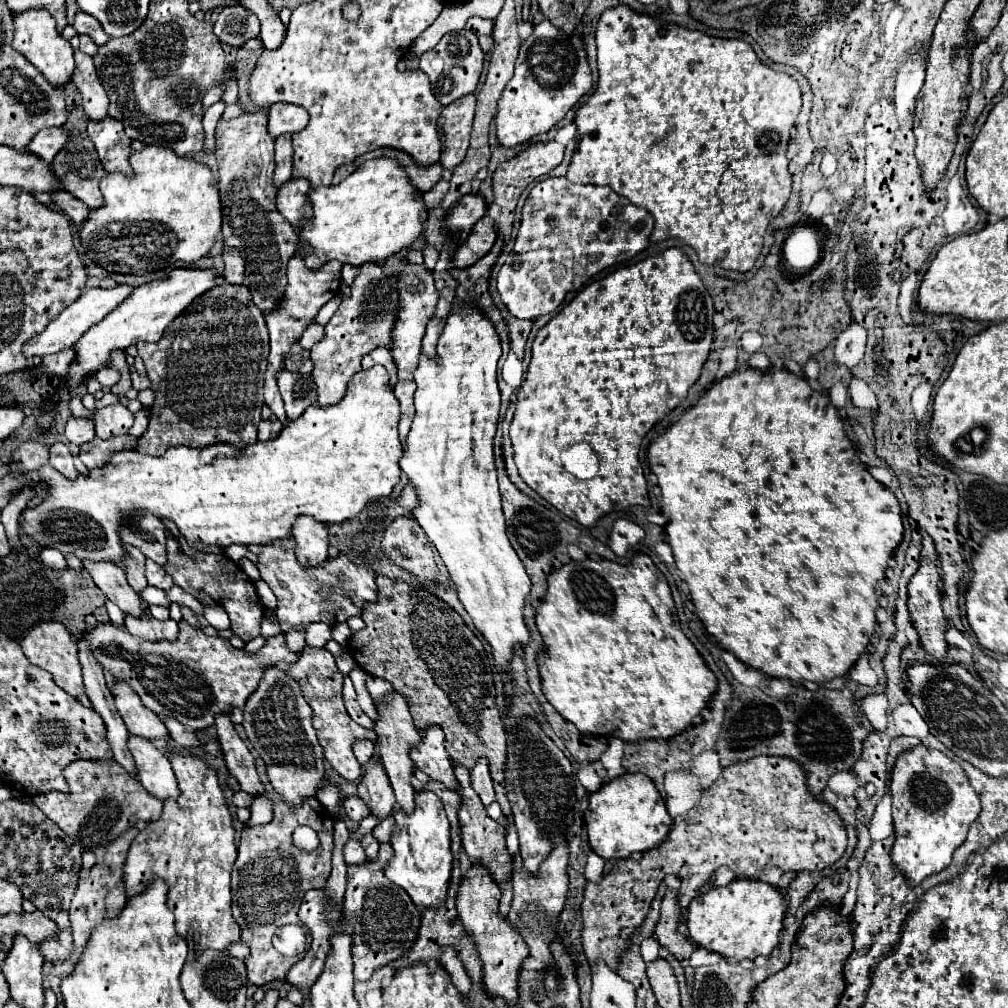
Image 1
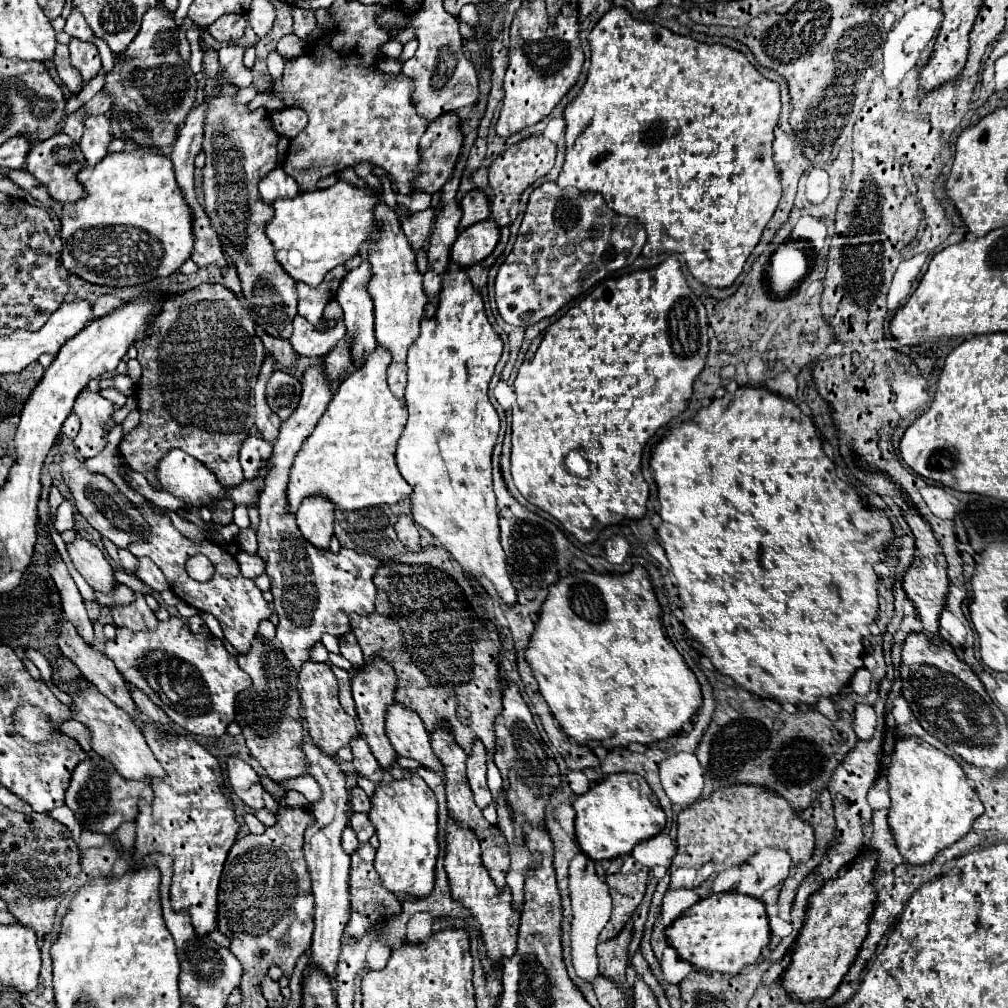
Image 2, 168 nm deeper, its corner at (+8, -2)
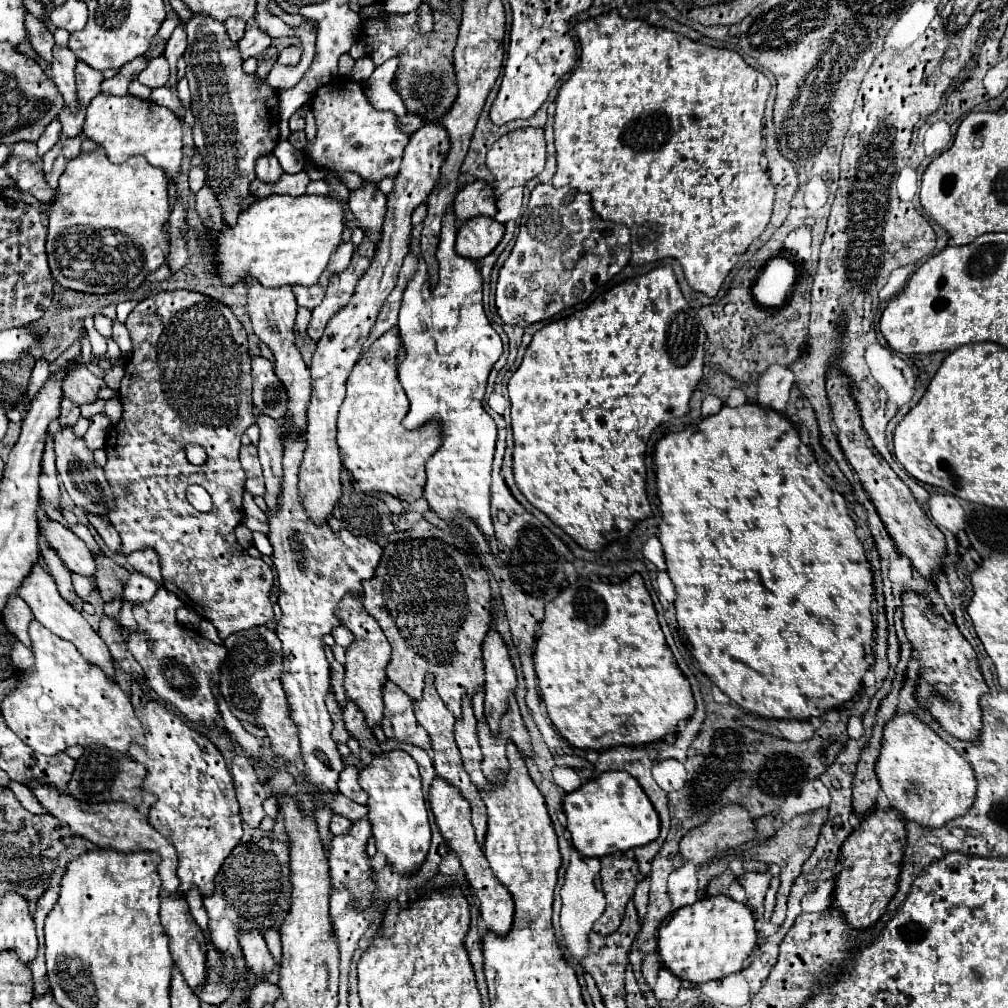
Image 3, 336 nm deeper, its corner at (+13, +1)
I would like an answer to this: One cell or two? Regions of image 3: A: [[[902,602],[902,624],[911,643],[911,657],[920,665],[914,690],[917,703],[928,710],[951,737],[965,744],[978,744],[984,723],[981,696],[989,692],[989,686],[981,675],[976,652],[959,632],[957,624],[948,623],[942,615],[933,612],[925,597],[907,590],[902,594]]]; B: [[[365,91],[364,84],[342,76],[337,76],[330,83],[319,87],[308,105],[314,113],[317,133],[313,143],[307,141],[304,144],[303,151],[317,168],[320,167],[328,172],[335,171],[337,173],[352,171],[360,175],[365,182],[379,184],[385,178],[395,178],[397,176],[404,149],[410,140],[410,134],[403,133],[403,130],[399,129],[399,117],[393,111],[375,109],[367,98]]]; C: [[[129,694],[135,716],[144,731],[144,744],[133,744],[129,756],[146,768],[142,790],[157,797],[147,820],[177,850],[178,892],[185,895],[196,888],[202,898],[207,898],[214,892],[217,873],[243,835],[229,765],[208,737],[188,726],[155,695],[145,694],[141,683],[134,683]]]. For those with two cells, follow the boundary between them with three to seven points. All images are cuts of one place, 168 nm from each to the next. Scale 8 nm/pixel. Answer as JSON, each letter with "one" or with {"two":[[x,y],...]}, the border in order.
{"A":"one","B":"one","C":"one"}

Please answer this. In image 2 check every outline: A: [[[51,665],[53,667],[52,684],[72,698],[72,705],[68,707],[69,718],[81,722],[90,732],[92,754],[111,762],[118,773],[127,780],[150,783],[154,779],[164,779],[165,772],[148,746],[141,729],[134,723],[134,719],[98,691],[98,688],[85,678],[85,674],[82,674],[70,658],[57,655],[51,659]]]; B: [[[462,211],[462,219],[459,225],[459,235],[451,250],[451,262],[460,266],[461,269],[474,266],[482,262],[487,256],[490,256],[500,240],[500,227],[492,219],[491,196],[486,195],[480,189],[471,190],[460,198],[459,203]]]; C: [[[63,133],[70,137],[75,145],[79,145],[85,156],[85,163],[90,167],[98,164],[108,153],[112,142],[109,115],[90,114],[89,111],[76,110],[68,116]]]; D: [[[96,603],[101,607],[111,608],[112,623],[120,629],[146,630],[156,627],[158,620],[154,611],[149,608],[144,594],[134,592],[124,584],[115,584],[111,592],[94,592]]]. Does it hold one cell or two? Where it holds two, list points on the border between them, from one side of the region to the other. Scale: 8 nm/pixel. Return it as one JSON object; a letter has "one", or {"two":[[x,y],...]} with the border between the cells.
{"A":"one","B":{"two":[[491,218],[472,223],[460,232]]},"C":{"two":[[80,113],[83,131],[79,144]]},"D":{"two":[[135,592],[134,598],[131,601],[114,605],[111,609]]}}

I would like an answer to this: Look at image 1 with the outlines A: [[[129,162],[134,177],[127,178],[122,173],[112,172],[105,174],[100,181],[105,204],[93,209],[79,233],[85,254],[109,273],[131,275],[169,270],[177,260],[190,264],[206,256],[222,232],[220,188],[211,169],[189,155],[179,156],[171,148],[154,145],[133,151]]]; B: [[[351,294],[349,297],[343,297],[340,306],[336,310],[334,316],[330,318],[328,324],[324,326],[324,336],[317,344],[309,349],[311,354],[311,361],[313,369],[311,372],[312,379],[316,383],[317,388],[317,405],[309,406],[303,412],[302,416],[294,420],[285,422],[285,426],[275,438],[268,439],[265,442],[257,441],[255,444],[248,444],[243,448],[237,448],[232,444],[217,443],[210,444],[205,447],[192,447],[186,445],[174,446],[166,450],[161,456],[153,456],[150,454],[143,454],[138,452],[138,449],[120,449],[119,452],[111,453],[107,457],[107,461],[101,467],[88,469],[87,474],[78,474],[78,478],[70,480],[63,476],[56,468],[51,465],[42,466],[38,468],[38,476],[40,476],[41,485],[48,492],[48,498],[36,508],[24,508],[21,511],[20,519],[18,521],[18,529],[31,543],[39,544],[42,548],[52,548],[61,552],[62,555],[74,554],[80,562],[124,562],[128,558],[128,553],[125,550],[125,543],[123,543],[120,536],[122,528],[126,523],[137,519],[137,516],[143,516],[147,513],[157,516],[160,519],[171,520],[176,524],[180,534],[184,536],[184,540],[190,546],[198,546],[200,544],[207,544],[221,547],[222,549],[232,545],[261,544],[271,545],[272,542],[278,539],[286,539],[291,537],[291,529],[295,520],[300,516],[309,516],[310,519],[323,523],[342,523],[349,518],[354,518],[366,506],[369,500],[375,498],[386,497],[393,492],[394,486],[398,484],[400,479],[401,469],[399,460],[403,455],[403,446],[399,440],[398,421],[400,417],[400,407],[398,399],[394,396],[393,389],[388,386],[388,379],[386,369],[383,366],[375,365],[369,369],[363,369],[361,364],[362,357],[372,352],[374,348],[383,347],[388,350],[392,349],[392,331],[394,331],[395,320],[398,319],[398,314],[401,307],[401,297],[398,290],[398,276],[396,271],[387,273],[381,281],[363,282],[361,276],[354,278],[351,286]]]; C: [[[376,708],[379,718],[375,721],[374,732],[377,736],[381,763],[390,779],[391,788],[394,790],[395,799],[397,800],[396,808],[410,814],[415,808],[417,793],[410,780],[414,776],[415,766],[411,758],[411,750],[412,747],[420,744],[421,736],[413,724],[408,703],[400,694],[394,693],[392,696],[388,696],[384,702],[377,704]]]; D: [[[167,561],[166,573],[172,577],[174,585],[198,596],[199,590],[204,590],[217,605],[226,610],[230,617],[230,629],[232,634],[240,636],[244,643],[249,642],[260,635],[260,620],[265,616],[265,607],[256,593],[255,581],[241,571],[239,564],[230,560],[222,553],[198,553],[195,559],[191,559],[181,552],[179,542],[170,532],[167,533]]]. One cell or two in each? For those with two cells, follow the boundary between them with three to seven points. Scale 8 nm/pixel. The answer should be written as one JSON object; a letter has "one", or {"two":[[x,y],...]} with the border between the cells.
{"A":"one","B":{"two":[[362,369],[347,383],[344,394],[338,401],[331,404],[317,405]]},"C":"one","D":"one"}

